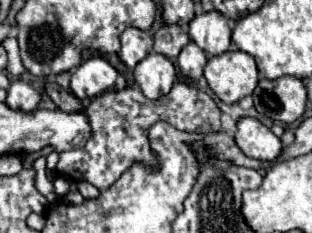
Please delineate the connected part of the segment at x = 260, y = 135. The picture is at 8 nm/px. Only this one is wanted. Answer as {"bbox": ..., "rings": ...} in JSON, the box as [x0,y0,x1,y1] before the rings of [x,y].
{"bbox":[234,118,284,162],"rings":[[[240,118],[234,140],[248,158],[260,162],[274,162],[284,148],[280,138],[256,118]]]}

